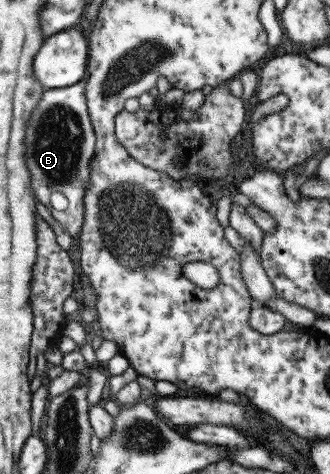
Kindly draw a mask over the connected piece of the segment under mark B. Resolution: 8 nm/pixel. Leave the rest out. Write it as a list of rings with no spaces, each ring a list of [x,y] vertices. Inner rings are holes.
[[[84,78],[72,86],[46,89],[32,111],[24,137],[24,158],[36,198],[72,238],[78,238],[83,225],[83,196],[90,178],[90,164],[96,144],[86,106],[86,83]]]

